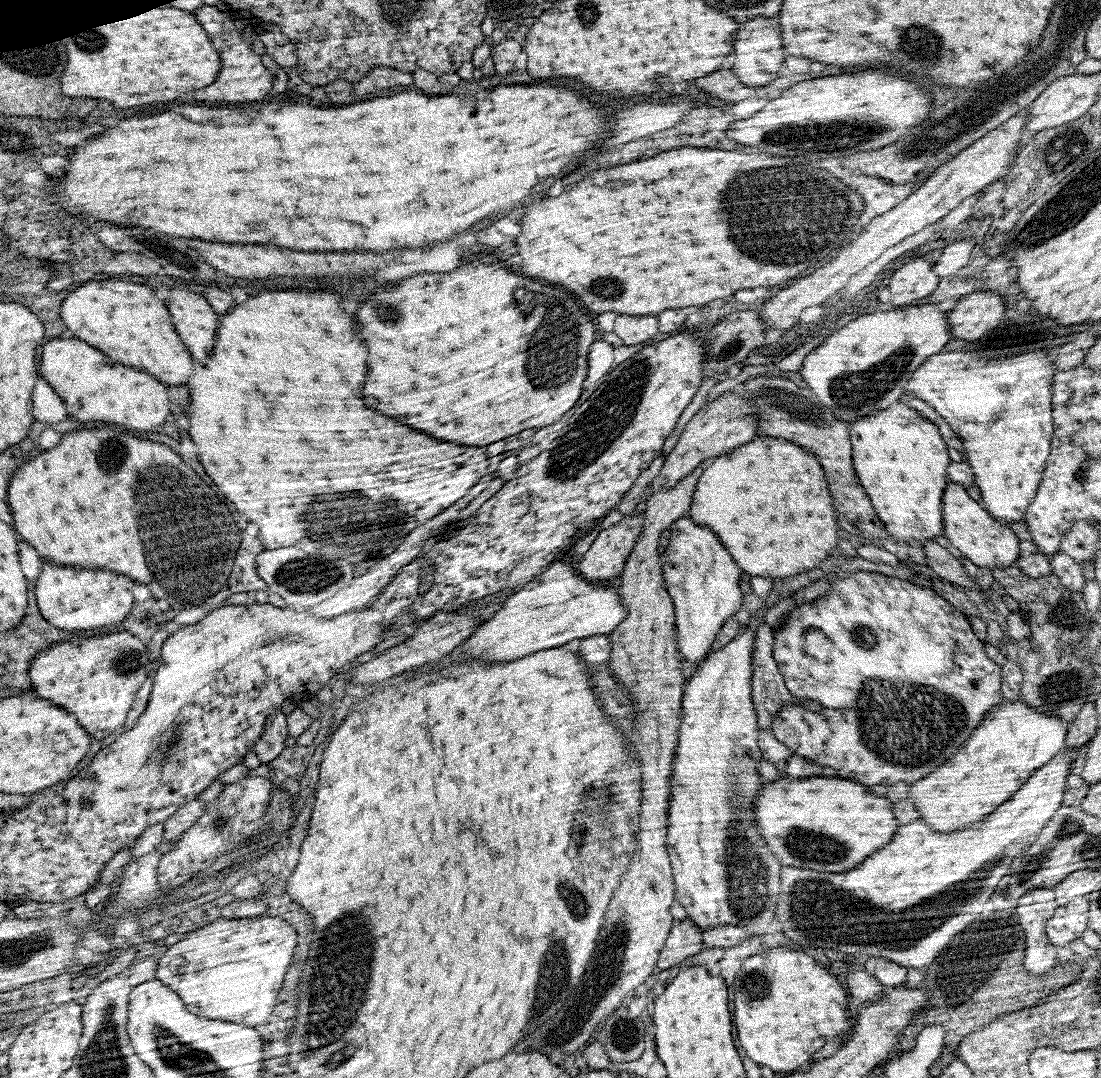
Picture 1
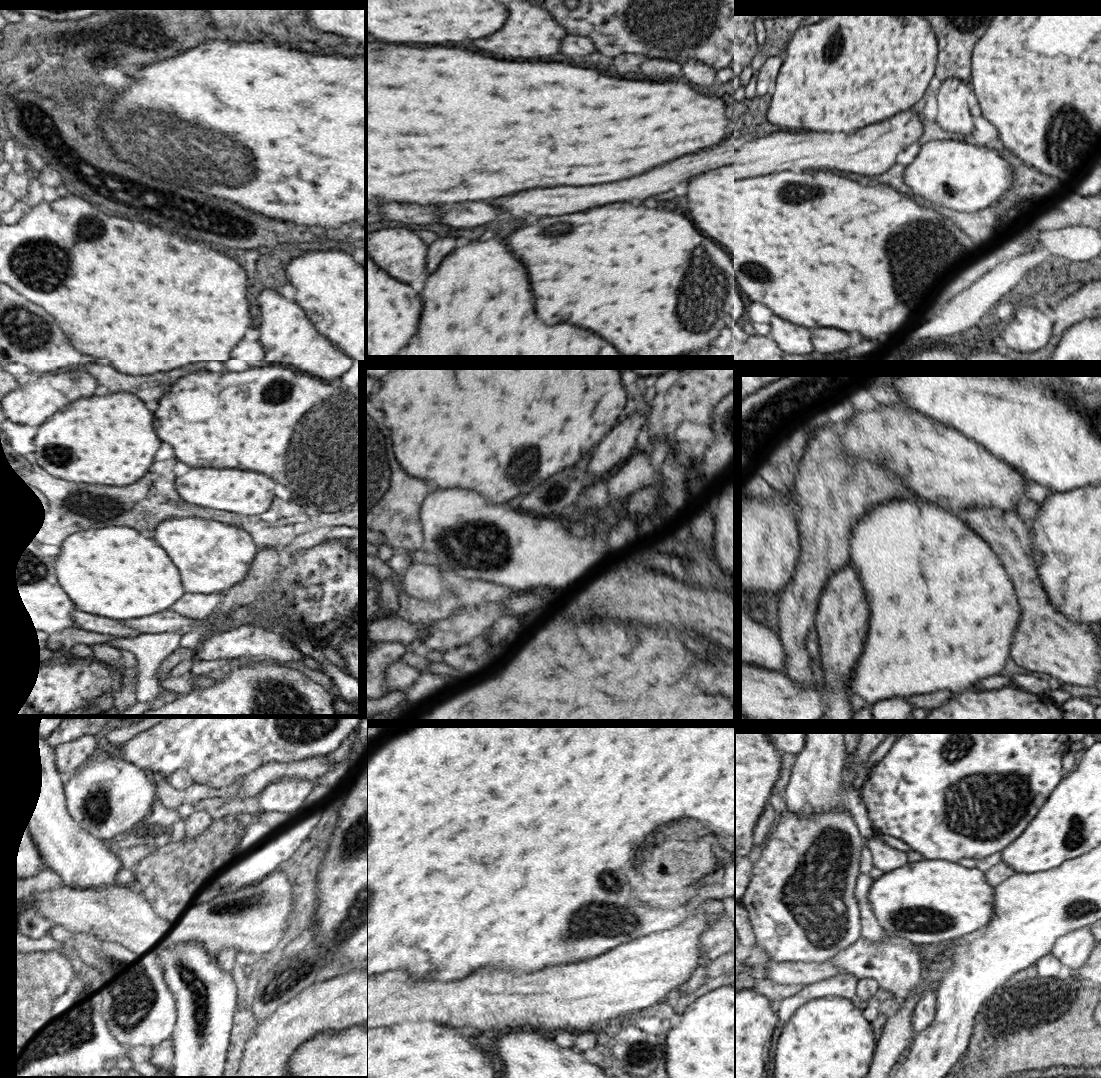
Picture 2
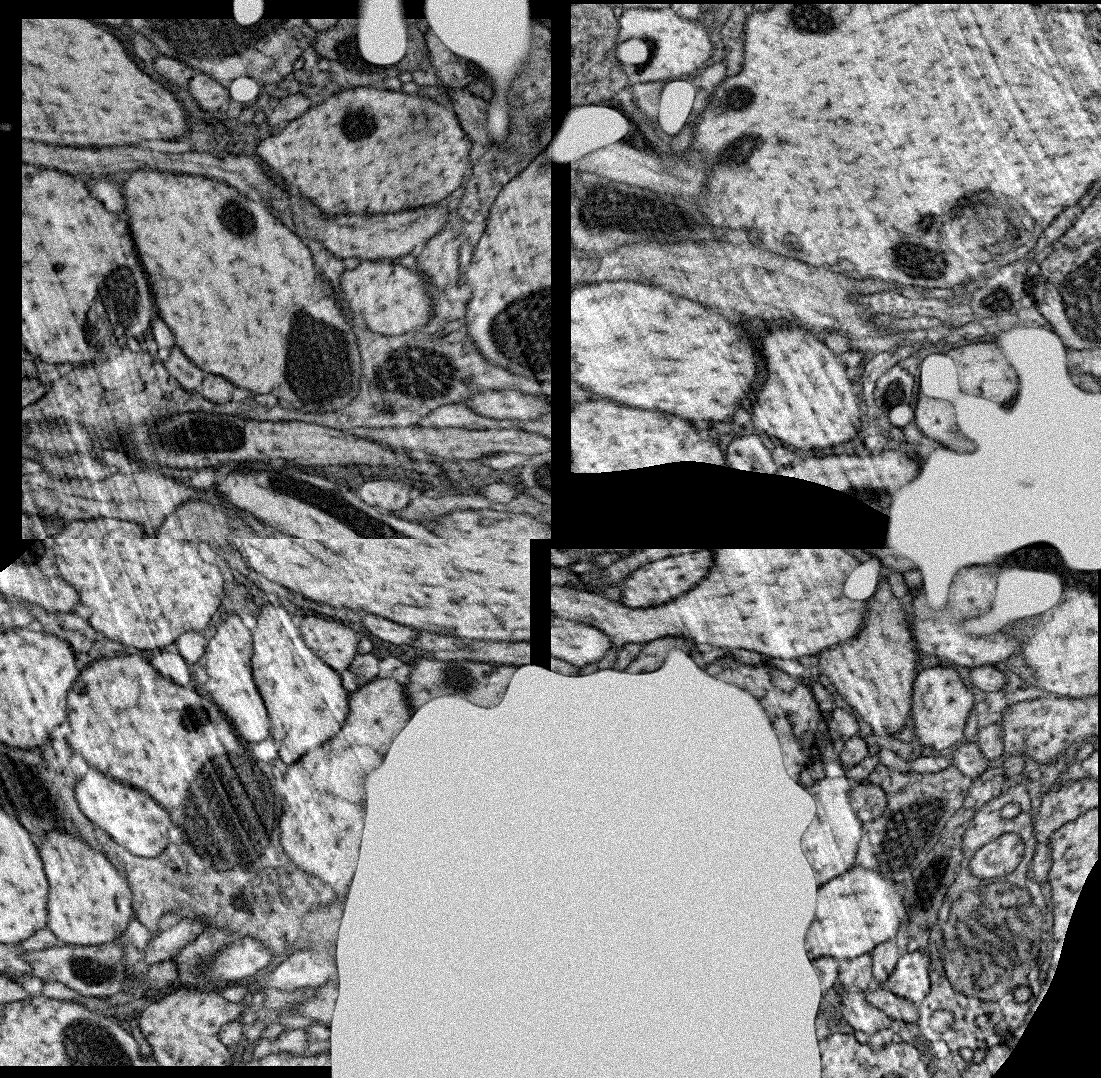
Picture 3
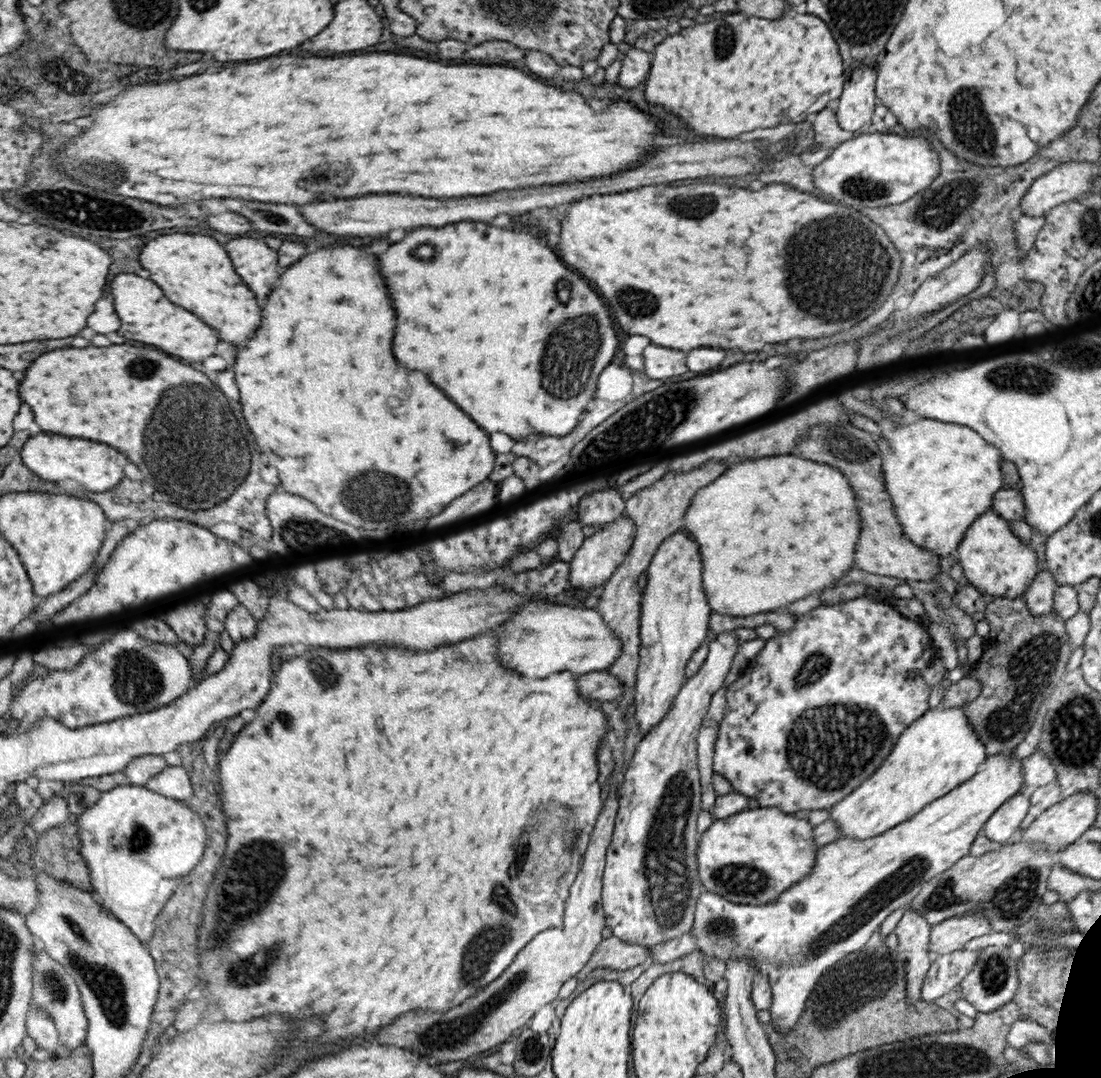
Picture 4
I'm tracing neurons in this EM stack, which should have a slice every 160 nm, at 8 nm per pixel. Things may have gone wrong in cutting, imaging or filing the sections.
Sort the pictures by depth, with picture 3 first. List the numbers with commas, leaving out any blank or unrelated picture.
3, 2, 4, 1

